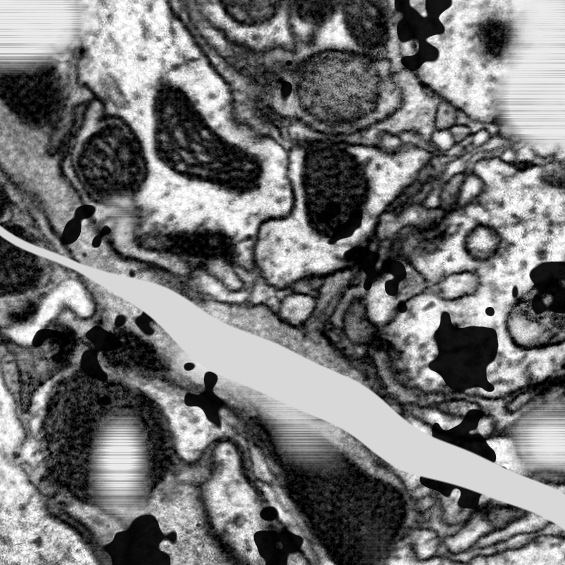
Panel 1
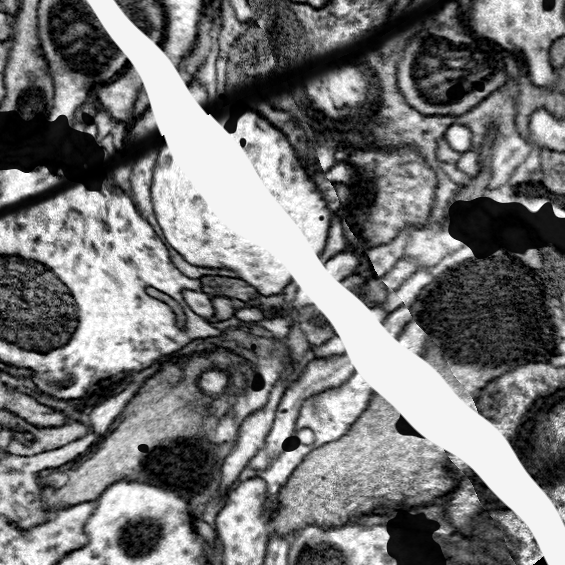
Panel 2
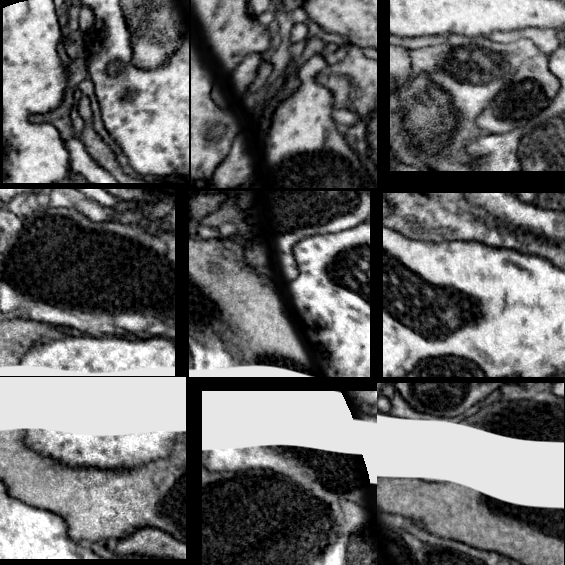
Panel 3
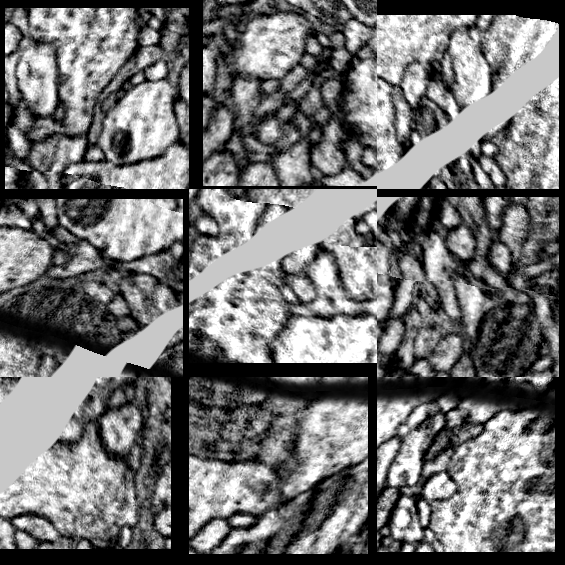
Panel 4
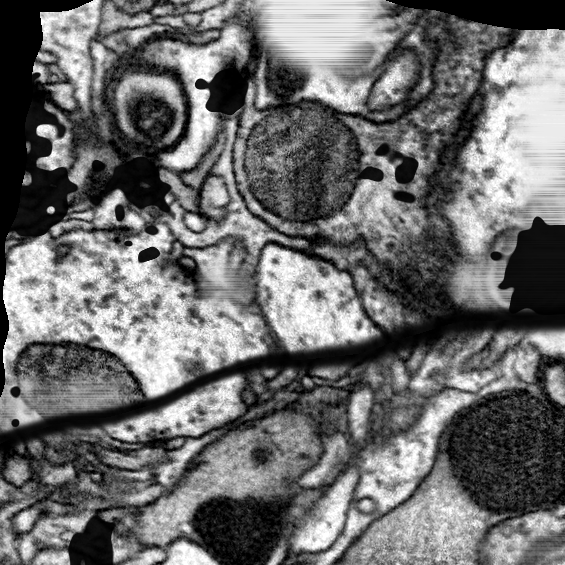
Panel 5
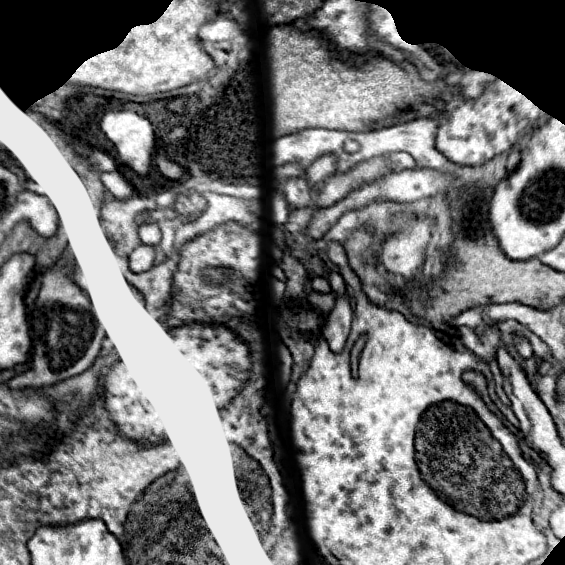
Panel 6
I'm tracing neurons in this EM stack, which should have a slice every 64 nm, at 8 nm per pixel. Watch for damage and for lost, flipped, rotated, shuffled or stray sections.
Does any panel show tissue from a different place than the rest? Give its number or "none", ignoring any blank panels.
4

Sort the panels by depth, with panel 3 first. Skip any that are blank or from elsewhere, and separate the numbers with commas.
3, 1, 5, 2, 6

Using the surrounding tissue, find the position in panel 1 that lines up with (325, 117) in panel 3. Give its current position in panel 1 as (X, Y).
(393, 150)

